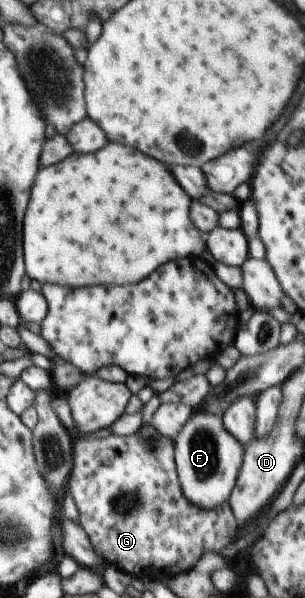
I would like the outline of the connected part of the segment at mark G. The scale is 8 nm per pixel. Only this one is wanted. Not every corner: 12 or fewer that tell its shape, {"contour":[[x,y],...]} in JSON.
{"contour":[[75,436],[94,551],[167,581],[240,526],[186,499],[164,436]]}

